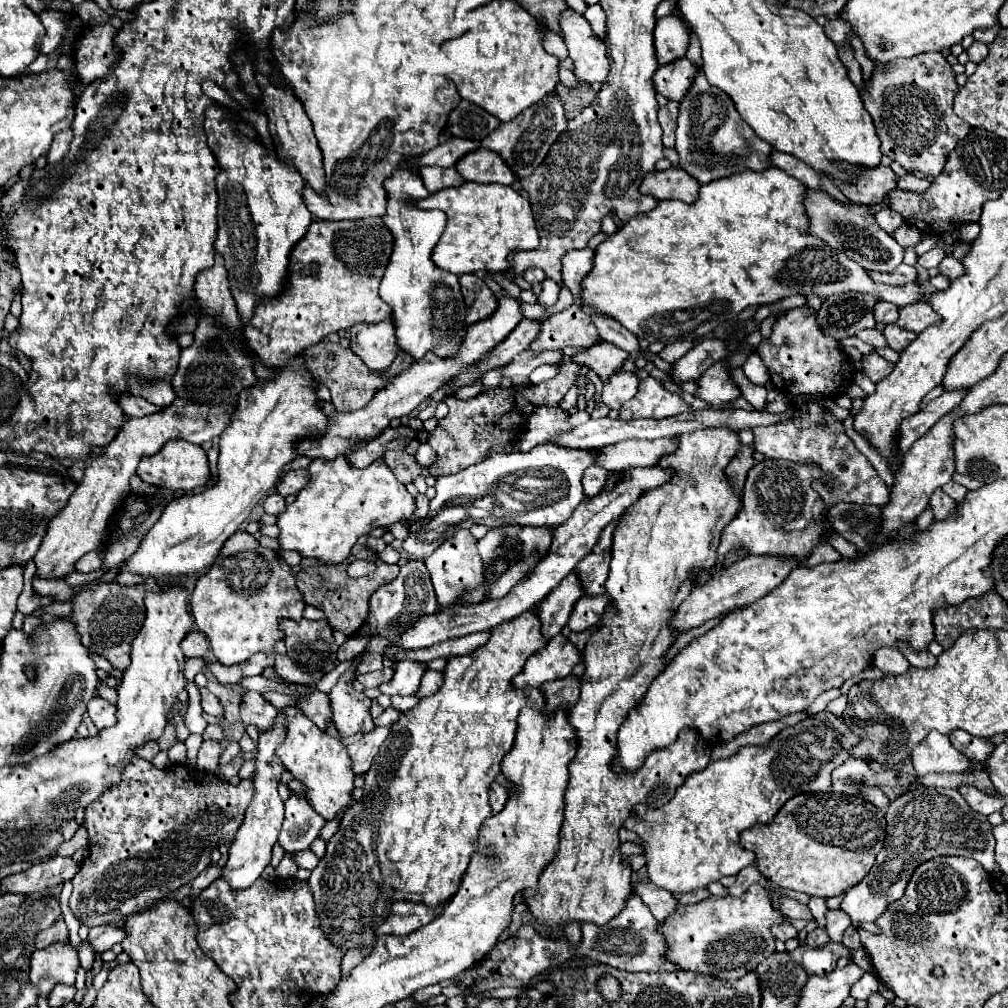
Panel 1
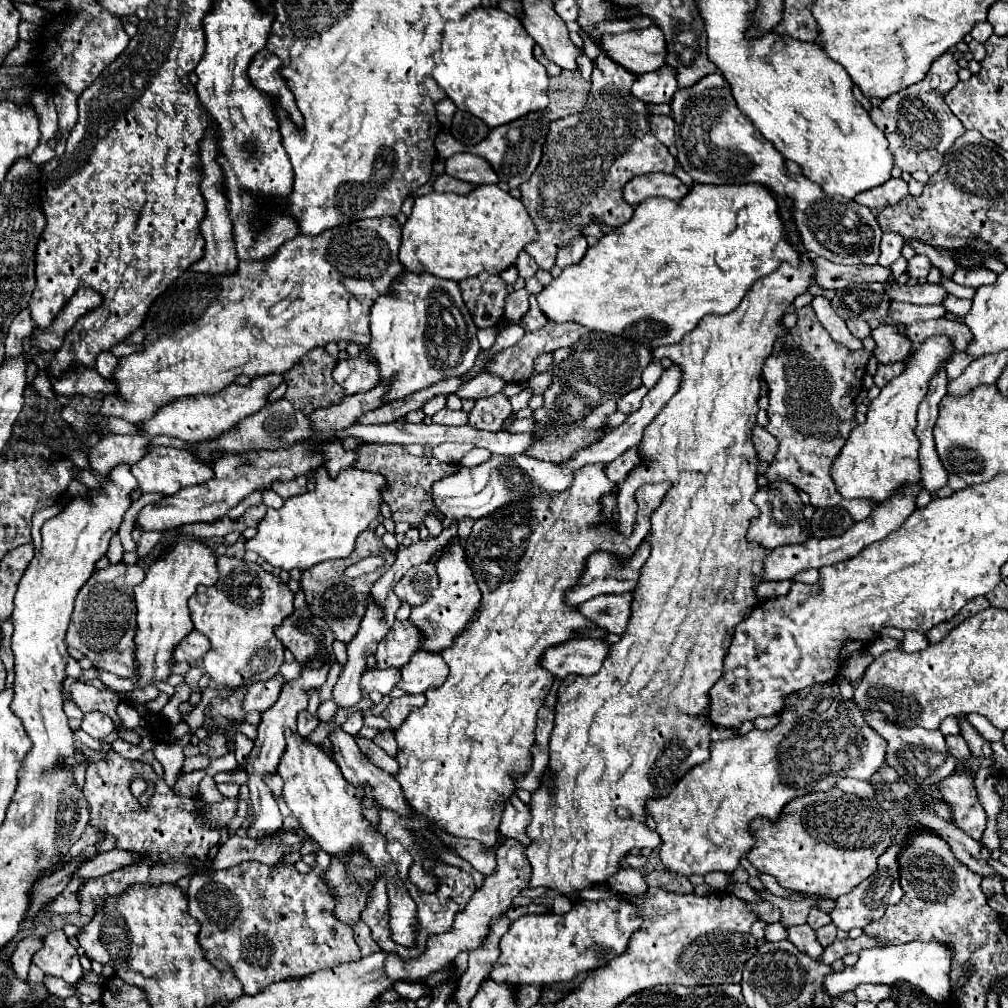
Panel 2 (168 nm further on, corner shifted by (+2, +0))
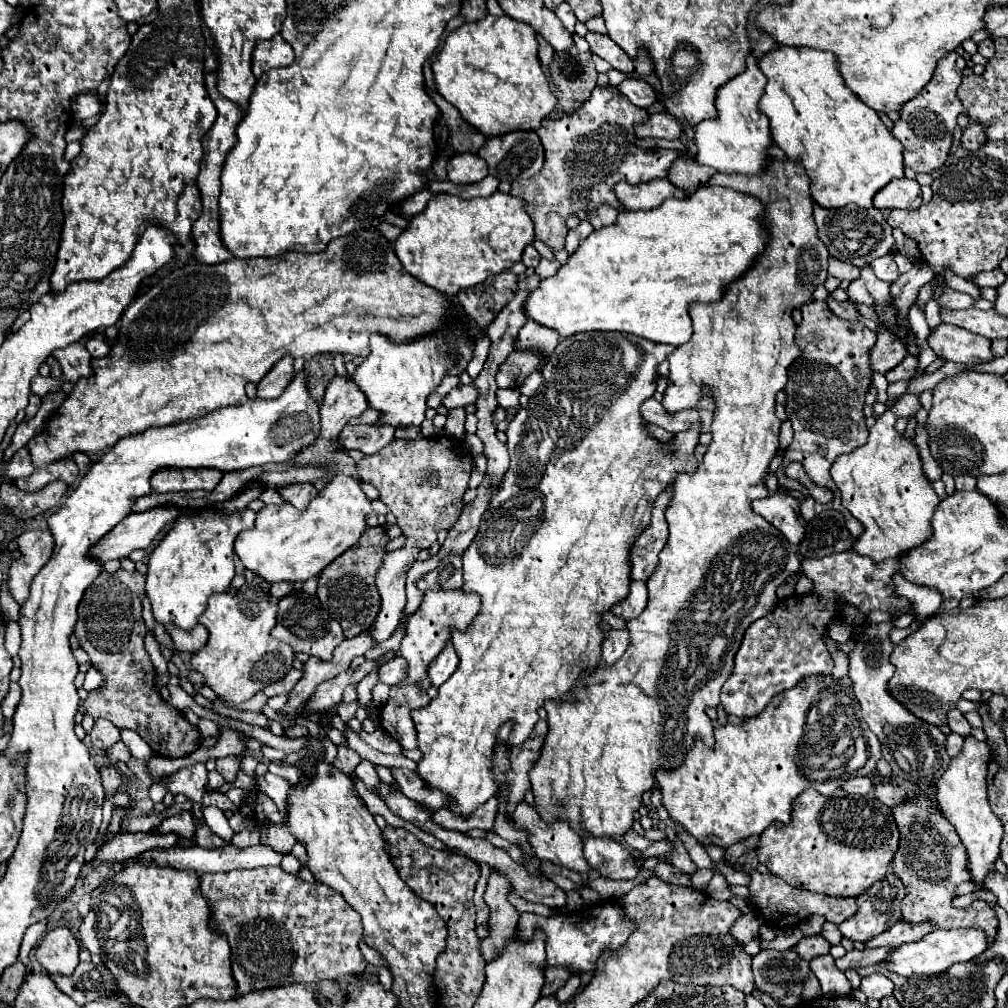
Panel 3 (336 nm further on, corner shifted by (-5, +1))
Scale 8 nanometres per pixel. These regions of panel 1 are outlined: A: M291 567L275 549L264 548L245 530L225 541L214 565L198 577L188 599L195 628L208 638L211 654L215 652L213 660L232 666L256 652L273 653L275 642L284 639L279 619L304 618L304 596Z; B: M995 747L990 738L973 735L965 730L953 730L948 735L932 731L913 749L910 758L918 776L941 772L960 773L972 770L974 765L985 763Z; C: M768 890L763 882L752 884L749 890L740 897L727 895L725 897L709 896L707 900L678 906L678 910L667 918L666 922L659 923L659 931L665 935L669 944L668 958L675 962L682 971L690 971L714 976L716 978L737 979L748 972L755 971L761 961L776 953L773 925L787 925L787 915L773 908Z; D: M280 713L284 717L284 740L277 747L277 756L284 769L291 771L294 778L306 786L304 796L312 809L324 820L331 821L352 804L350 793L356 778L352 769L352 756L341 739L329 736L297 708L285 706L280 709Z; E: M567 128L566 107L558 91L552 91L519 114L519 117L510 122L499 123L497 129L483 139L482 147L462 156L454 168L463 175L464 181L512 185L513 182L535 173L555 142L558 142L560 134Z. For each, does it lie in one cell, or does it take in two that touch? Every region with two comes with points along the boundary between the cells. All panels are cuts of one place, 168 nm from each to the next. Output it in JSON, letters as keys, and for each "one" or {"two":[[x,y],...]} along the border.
{"A":"one","B":{"two":[[948,735],[949,741],[973,765]]},"C":"one","D":"one","E":{"two":[[482,147],[488,147],[495,151],[520,178]]}}

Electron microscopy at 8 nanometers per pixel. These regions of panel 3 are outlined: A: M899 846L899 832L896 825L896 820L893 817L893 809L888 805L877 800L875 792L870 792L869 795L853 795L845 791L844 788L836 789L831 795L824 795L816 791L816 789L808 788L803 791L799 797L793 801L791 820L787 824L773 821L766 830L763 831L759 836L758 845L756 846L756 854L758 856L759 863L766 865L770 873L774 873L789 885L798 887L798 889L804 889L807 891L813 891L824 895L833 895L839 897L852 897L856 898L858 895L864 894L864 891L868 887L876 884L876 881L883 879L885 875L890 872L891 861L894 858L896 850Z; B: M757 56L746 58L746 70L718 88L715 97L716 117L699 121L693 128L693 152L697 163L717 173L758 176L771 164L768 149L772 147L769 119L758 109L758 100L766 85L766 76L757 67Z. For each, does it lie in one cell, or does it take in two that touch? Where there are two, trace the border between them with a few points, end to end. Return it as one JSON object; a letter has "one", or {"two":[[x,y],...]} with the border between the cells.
{"A":"one","B":"one"}

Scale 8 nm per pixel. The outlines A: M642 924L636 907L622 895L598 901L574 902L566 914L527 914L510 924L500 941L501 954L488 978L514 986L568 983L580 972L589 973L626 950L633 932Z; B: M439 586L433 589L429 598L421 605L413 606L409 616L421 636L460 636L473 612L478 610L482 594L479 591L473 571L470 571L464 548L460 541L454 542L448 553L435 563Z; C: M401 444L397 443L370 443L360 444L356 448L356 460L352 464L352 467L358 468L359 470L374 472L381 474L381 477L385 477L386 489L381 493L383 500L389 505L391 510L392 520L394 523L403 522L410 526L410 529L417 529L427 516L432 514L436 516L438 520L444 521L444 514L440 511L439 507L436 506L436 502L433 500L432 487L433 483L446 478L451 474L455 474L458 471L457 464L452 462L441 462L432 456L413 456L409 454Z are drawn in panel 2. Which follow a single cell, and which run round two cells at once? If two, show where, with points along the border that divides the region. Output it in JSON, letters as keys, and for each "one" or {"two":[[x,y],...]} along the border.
{"A":"one","B":"one","C":"one"}

